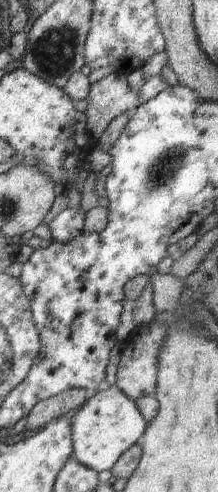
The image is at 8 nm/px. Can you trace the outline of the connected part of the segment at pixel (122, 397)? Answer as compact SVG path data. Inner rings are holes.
M117 385L89 394L86 400L70 416L73 457L80 464L95 470L111 470L116 461L133 444L141 442L147 422L137 404L126 396Z

